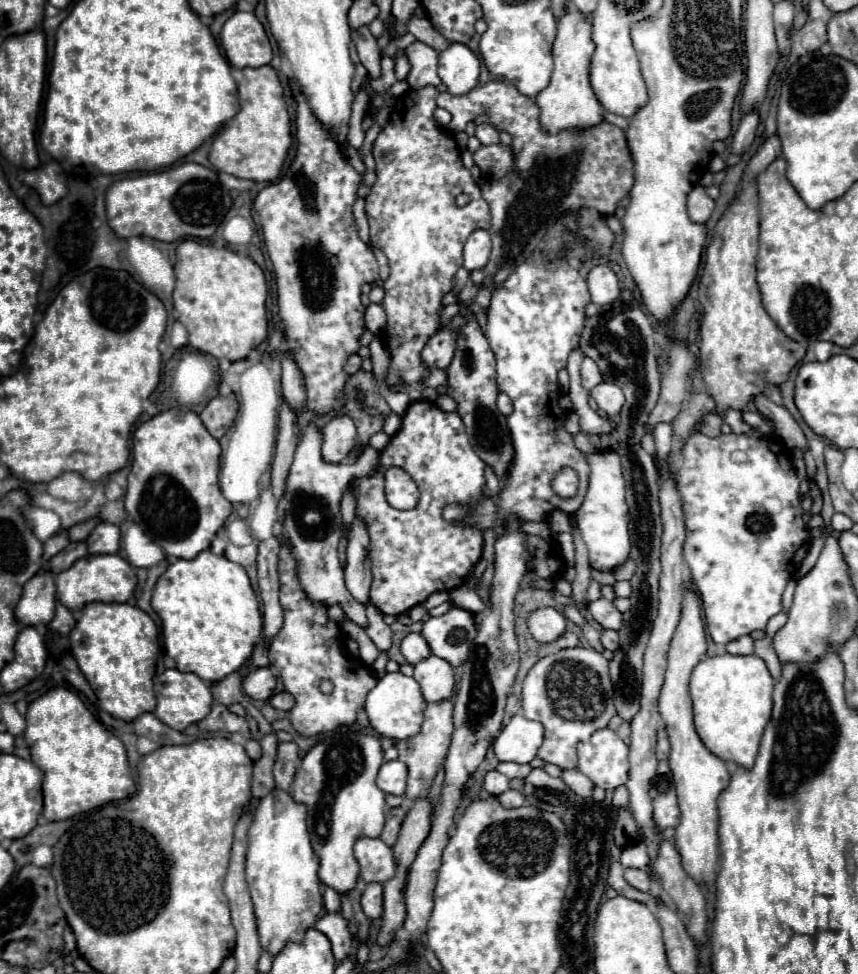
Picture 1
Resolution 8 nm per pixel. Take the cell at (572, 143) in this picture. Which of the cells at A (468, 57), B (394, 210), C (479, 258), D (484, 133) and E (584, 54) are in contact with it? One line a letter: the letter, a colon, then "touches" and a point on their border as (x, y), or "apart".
A: touches (461, 95)
B: touches (488, 206)
C: touches (490, 250)
D: touches (494, 126)
E: touches (561, 129)

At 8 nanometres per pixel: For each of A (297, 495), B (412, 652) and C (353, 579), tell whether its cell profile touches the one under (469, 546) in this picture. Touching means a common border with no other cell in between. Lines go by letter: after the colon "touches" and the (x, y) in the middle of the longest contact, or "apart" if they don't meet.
A: touches (373, 471)
B: apart
C: touches (368, 553)

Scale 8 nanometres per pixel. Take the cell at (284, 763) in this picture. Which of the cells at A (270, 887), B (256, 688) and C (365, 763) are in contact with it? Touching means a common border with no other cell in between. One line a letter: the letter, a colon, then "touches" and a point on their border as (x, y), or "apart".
A: touches (281, 787)
B: apart
C: touches (294, 774)

